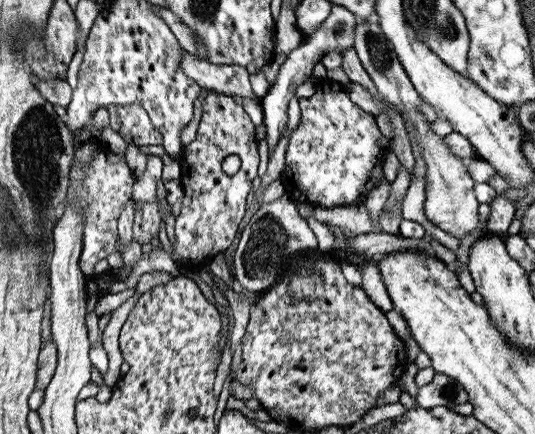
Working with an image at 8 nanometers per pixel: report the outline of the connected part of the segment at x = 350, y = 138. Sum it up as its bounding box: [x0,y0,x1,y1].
[282,90,382,208]

